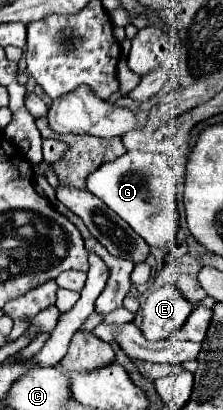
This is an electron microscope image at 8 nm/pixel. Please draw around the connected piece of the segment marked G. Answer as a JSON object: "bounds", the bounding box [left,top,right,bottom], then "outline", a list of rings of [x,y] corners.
{"bounds":[87,151,179,247],"outline":[[[127,151],[115,161],[99,165],[91,175],[87,175],[87,189],[99,197],[111,211],[115,211],[123,221],[127,221],[137,235],[141,235],[151,247],[165,247],[175,241],[175,231],[179,225],[179,213],[175,207],[175,193],[159,193],[153,185],[153,157],[141,151]]]}

